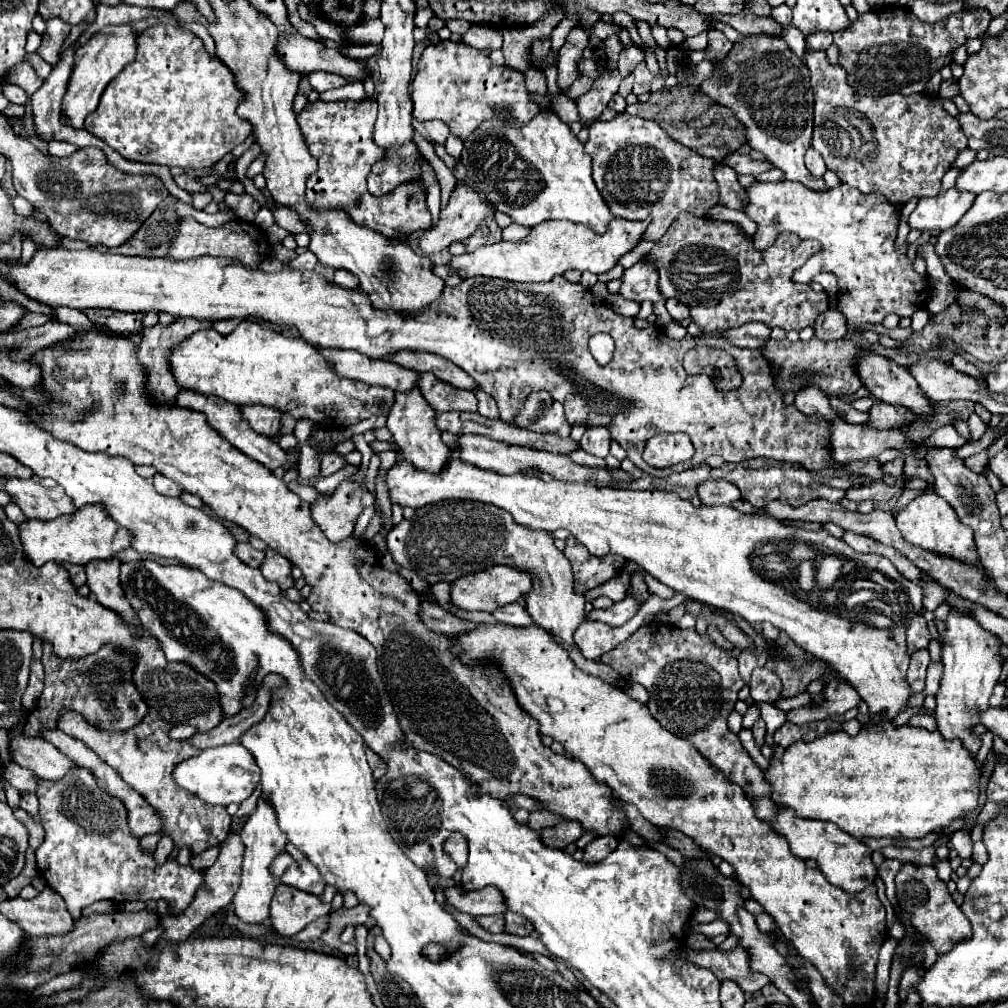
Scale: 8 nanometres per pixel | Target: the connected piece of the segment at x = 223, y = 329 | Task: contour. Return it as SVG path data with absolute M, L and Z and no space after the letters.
M224 319L224 321L214 321L212 323L212 329L216 329L220 335L228 335L232 333L232 329L242 323L242 319Z

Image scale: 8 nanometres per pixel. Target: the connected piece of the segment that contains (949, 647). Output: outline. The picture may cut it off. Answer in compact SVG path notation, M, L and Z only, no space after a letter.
M950 613L946 619L946 633L942 635L942 663L944 663L944 675L940 681L940 689L936 693L936 721L938 731L944 739L960 739L962 745L970 751L972 757L976 757L978 749L982 747L982 741L978 735L972 733L972 727L980 723L980 713L990 707L990 695L994 685L998 683L1002 665L998 661L1000 641L992 637L992 633L984 633L972 617L964 617L964 613Z

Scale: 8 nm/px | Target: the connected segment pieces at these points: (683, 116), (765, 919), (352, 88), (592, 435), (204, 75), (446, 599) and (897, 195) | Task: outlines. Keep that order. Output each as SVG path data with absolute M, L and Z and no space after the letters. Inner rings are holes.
M676 85L672 89L664 87L656 93L650 93L650 99L646 103L634 103L626 107L628 113L640 115L644 119L656 121L674 141L682 143L684 147L704 155L722 161L732 151L738 151L740 145L746 143L744 125L736 119L736 115L728 109L712 101L706 93L702 93L698 87L690 85Z
M766 912L756 916L756 923L760 931L763 933L770 932L777 928L774 919Z
M355 82L337 89L320 93L320 100L325 102L335 102L347 99L353 101L361 101L366 99L366 92L363 83Z
M588 427L582 435L582 449L596 457L606 457L610 451L610 433L604 427Z
M152 25L136 37L136 59L108 83L98 109L86 117L84 129L128 161L204 169L216 165L250 135L252 125L236 117L238 105L240 91L232 81L232 73L220 59L208 55L196 35L178 25Z
M440 581L432 585L431 589L434 596L437 599L439 605L441 605L446 611L451 612L450 603L450 587L451 584L445 581Z
M804 49L814 93L814 137L812 147L824 157L826 167L846 185L880 195L902 207L912 197L934 197L940 193L944 173L956 155L968 147L960 123L950 117L938 99L918 95L860 97L848 89L840 65L830 65L824 51Z

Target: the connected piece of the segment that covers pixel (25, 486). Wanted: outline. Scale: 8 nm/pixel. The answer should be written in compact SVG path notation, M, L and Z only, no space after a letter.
M6 479L6 489L12 495L12 501L24 511L28 519L56 519L62 515L72 515L76 511L72 499L56 487L44 487L34 479Z

